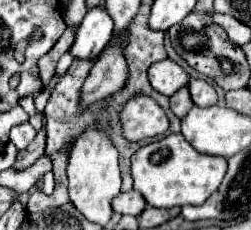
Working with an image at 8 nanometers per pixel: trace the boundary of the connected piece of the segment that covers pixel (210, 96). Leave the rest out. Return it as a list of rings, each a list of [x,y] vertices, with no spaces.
[[[190,79],[188,89],[190,89],[194,105],[198,105],[198,107],[216,105],[216,91],[214,91],[214,87],[210,83],[206,83],[202,79]]]

